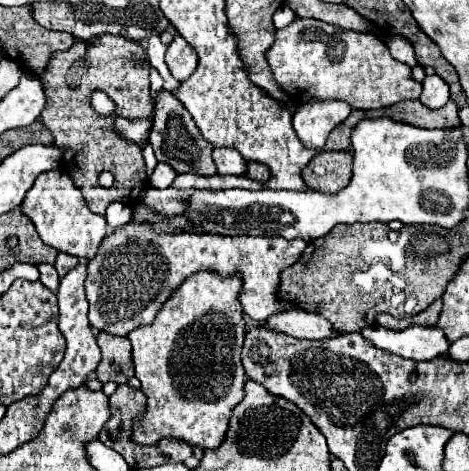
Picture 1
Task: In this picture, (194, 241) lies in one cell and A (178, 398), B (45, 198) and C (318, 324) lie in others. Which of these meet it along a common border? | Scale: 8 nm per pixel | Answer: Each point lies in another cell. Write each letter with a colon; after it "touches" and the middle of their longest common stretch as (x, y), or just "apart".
A: touches (181, 286)
B: touches (98, 246)
C: touches (279, 312)

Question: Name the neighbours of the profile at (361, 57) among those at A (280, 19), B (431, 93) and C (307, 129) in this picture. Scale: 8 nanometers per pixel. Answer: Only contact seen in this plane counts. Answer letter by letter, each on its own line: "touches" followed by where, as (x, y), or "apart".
A: touches (288, 25)
B: touches (421, 92)
C: touches (328, 99)

